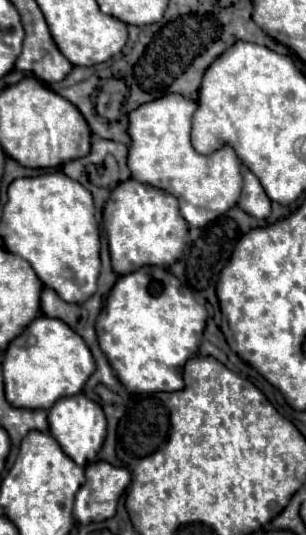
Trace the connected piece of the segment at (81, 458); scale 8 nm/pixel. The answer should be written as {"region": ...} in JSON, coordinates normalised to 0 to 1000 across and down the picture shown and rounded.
{"region":[[[278,735],[206,742],[160,764],[160,806],[186,821],[186,828],[206,836],[206,843],[232,850],[245,865],[278,873],[284,865],[304,865],[317,858],[317,847],[337,832],[337,821],[350,809],[343,772],[330,757],[297,750]]]}

